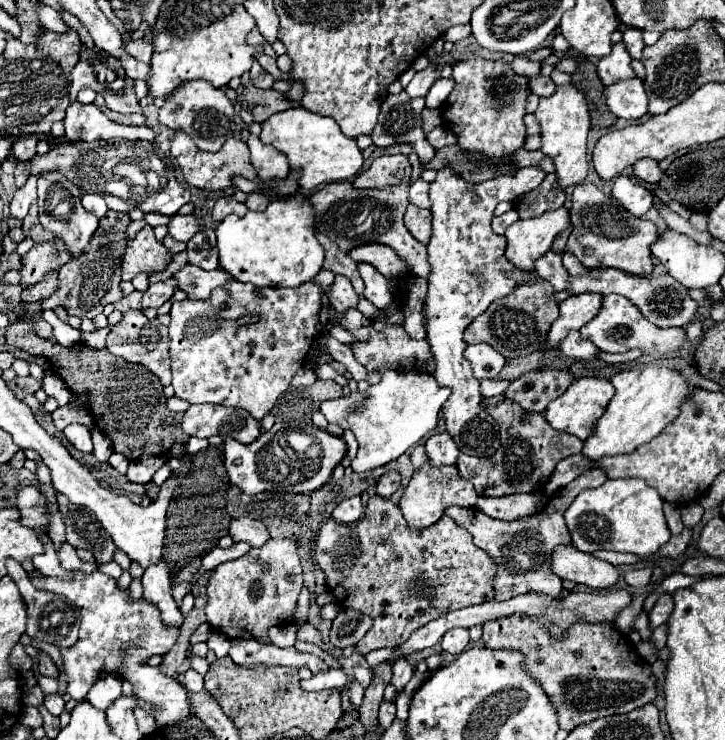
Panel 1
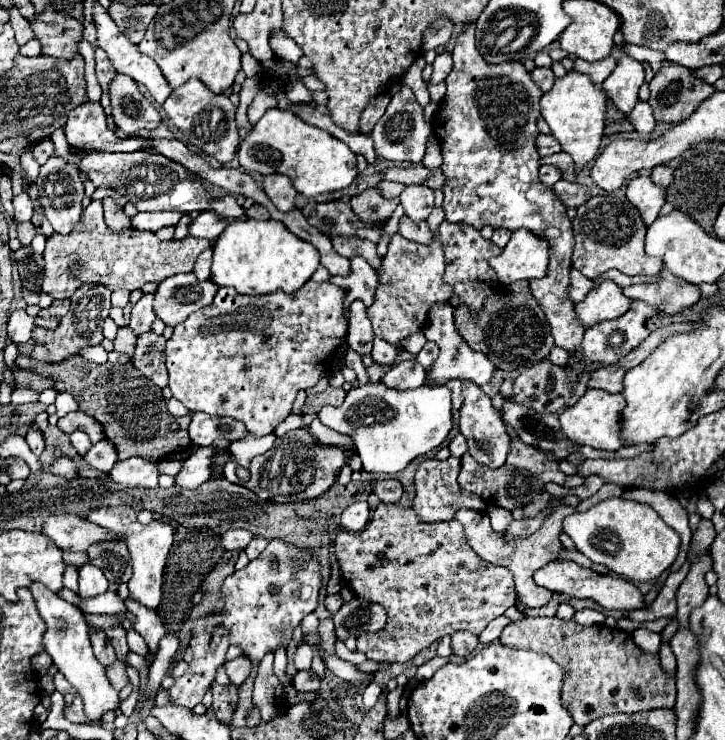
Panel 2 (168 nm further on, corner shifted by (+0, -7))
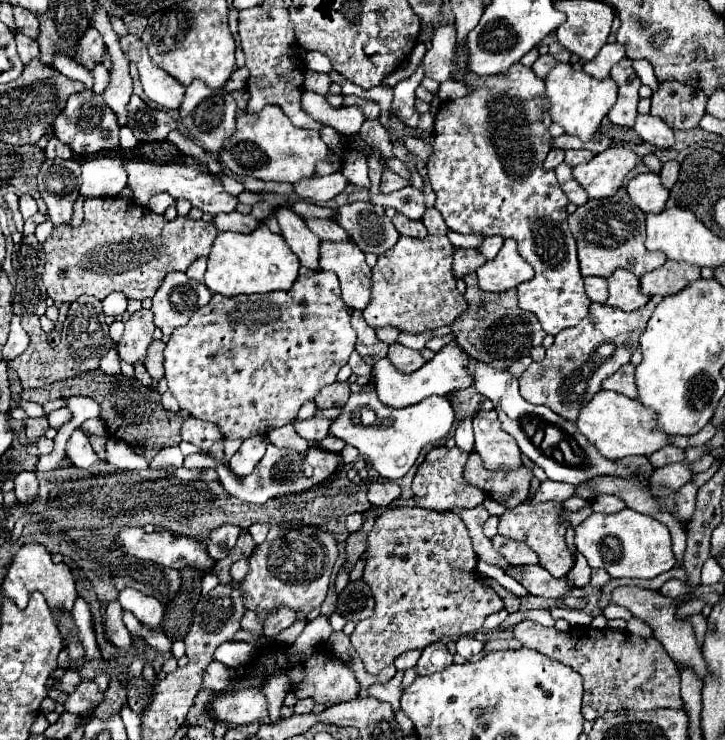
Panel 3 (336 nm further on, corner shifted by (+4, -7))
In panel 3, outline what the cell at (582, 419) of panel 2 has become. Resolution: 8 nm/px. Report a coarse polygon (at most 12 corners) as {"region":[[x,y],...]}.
{"region":[[599,391],[575,427],[607,459],[669,443],[637,399]]}

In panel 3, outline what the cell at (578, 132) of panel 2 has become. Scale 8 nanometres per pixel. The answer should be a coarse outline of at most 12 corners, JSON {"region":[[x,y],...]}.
{"region":[[569,63],[545,79],[551,121],[589,141],[617,85]]}

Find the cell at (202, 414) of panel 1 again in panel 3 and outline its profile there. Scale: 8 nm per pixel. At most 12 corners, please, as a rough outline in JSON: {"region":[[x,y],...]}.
{"region":[[189,417],[181,427],[183,441],[209,451],[223,441],[215,423]]}

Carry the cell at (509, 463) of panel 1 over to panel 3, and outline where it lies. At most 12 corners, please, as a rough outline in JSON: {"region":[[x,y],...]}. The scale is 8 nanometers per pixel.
{"region":[[469,455],[469,485],[513,509],[527,499],[535,477],[527,465],[511,471],[479,469]]}

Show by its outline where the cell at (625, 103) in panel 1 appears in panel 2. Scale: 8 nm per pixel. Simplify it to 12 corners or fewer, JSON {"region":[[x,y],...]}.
{"region":[[639,101],[629,121],[639,133],[651,133],[655,119],[649,103]]}

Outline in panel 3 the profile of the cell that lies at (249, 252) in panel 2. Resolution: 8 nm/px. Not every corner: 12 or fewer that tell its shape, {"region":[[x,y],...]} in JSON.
{"region":[[265,223],[219,233],[205,285],[225,297],[289,291],[299,259]]}

